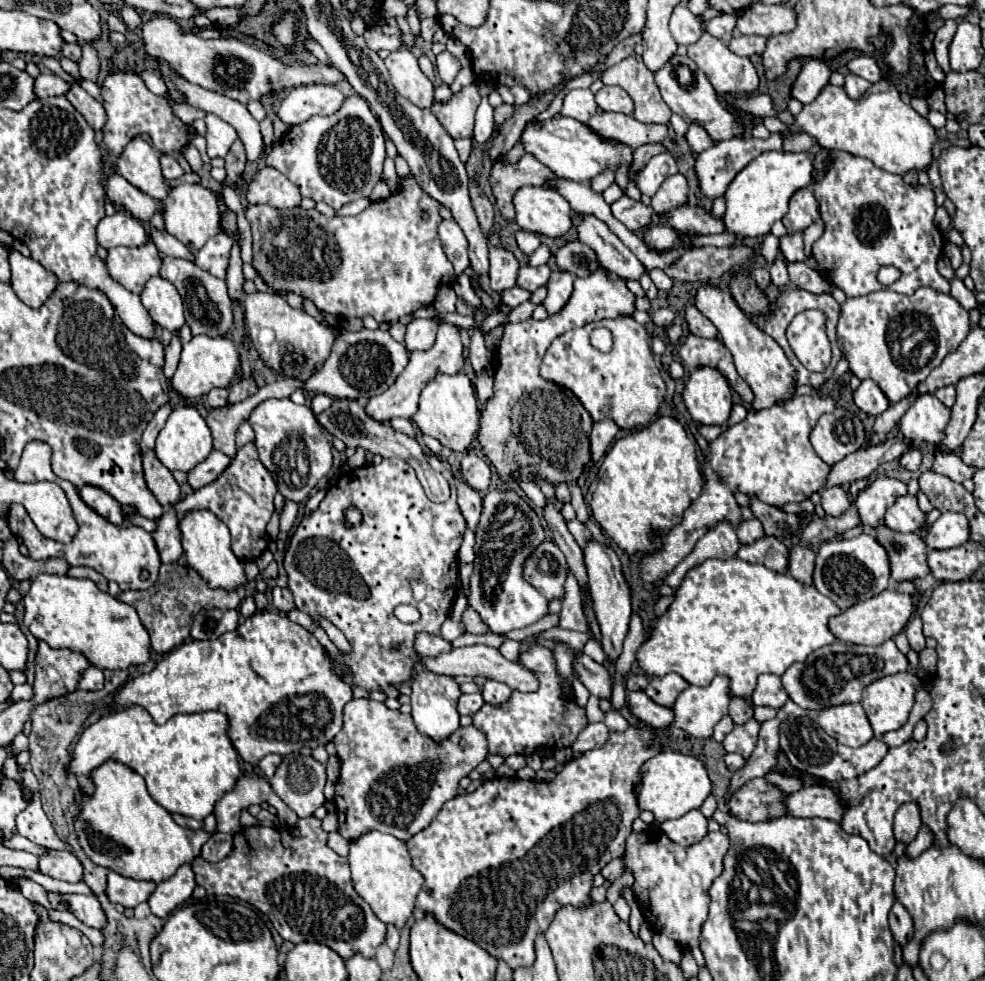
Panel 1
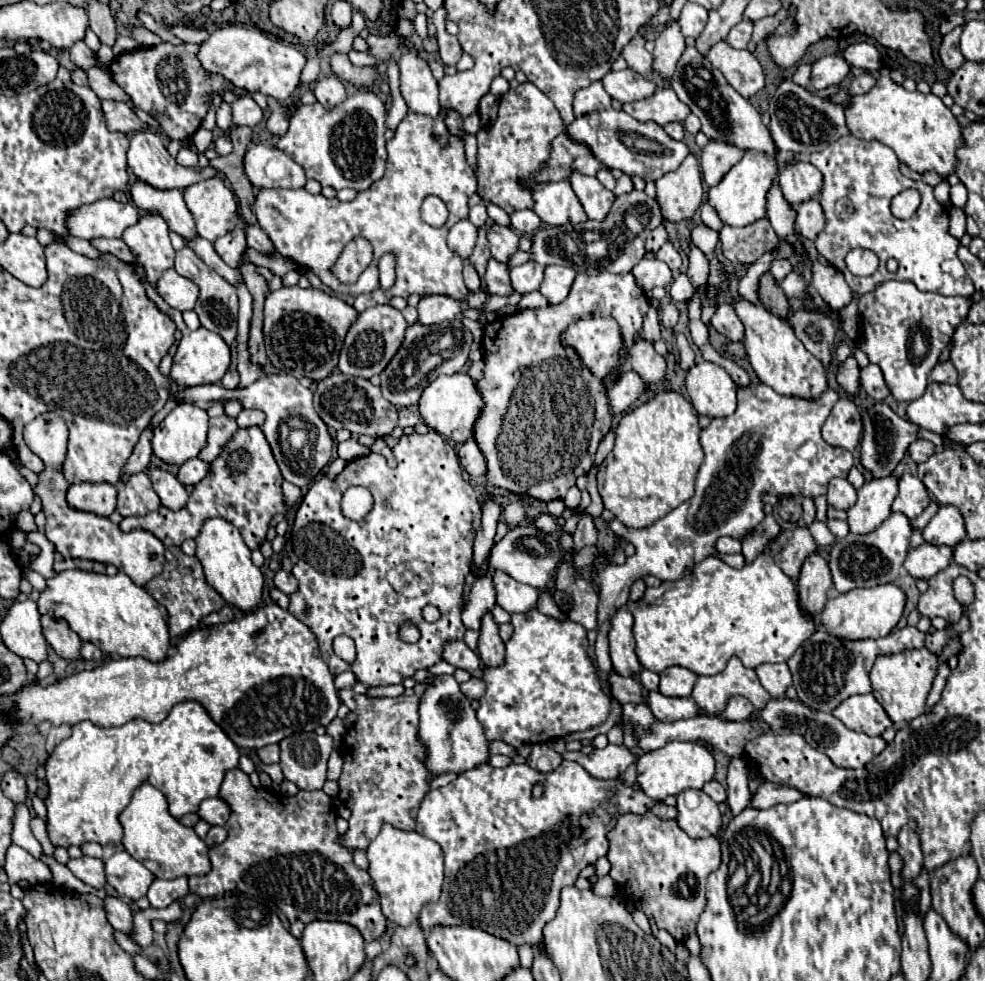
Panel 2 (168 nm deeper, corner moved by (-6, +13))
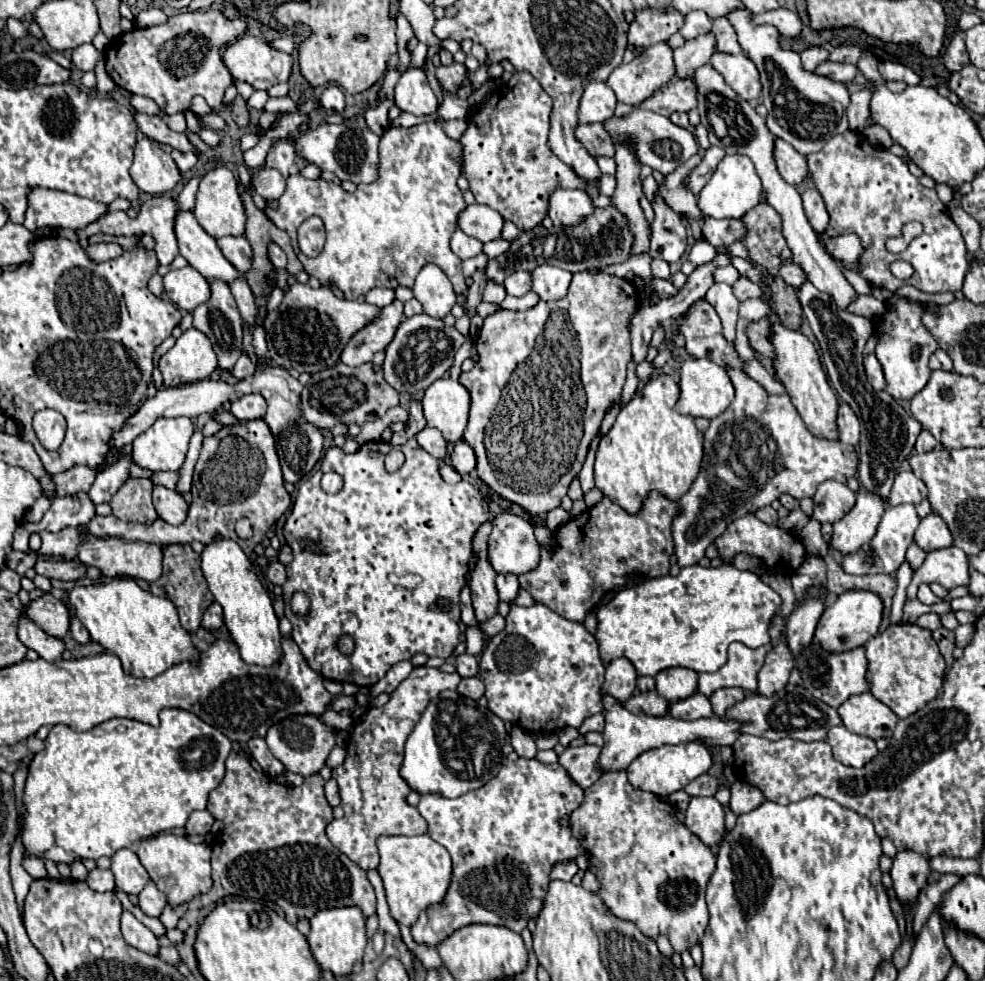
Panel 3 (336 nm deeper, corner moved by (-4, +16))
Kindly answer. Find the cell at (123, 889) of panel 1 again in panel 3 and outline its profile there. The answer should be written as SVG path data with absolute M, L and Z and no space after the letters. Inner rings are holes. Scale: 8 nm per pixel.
M122 848L112 856L112 874L116 876L116 888L126 894L140 894L140 890L150 882L148 872L140 864L138 856L130 848Z

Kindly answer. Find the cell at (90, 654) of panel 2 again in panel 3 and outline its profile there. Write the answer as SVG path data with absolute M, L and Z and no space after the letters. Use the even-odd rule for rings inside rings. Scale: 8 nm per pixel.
M72 616L72 624L70 624L70 634L72 634L72 638L74 638L78 644L90 644L90 642L92 642L88 630L86 630L86 628L80 624L80 620L76 620L74 616Z

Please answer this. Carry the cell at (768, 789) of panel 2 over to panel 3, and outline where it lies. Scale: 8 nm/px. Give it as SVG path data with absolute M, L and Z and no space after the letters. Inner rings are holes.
M736 780L736 782L730 786L730 794L732 794L732 798L730 798L730 808L734 810L736 816L746 814L746 812L758 808L758 806L766 800L764 794L762 794L756 786L752 786L752 784L748 784L748 782L742 782L742 780Z

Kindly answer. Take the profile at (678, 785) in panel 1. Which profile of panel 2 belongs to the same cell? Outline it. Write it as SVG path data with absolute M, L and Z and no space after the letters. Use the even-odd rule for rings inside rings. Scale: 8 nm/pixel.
M672 741L656 751L648 751L648 755L642 755L636 765L636 783L640 789L658 801L664 801L670 795L678 795L686 789L702 789L704 783L708 783L714 777L714 757L712 753L700 745L690 741Z

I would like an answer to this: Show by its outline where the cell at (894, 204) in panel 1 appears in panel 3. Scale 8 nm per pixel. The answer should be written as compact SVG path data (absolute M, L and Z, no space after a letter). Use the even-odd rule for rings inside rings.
M846 130L844 134L834 136L820 152L808 154L806 160L810 178L822 194L826 210L830 214L830 224L826 228L828 238L856 234L862 240L864 252L858 258L858 274L864 280L868 280L874 288L886 288L890 292L896 292L904 282L916 286L926 294L962 290L964 278L968 274L968 250L964 238L958 226L952 222L948 208L938 200L936 190L924 188L896 154L886 148L872 148L864 140L864 134ZM910 220L922 222L924 232L914 238L902 254L890 254L884 242L892 236L898 236L900 228ZM894 260L912 264L912 278L894 278L888 270Z

